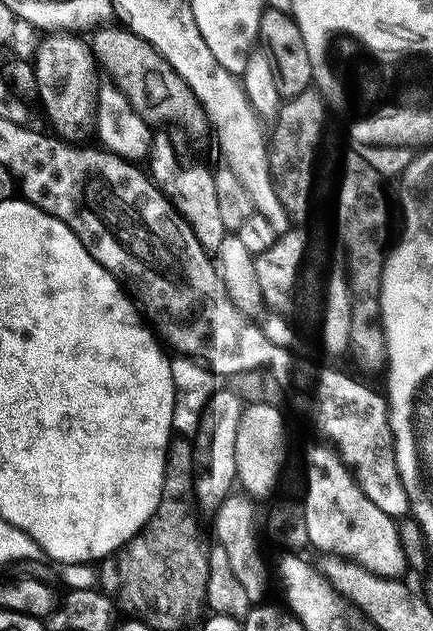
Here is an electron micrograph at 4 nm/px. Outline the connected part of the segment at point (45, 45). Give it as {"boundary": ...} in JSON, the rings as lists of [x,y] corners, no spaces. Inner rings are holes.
{"boundary":[[[51,32],[40,37],[42,40],[38,42],[33,55],[33,67],[35,68],[36,88],[38,101],[43,101],[43,108],[48,118],[55,122],[59,127],[69,130],[77,128],[85,123],[90,123],[95,108],[95,72],[97,66],[92,55],[90,45],[79,39],[73,32]]]}

